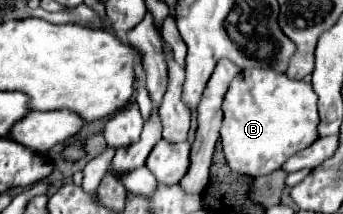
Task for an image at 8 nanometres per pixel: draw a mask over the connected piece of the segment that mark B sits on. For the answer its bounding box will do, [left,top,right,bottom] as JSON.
[221,69,319,177]

